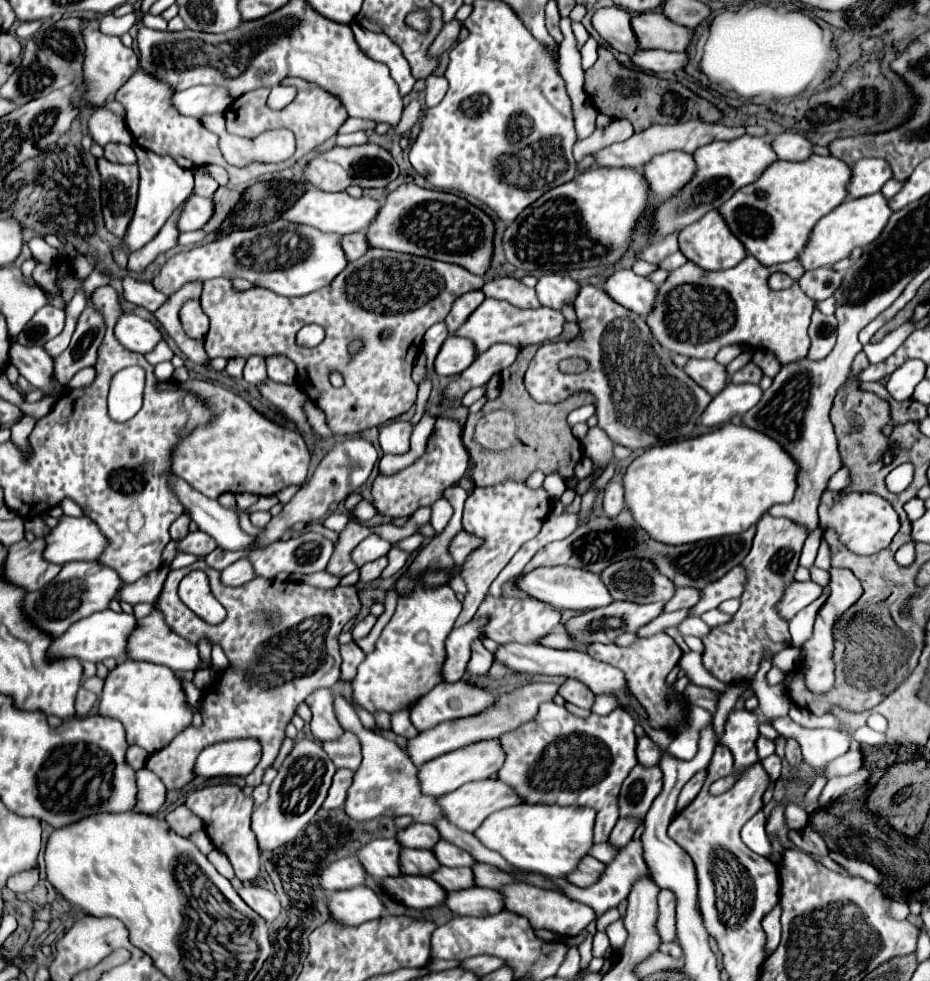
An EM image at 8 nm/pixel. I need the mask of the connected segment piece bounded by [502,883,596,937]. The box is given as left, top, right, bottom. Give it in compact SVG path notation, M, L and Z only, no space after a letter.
M512 883L512 885L504 887L502 893L506 897L506 909L510 909L512 913L518 913L518 915L528 917L530 919L530 925L534 929L548 929L552 933L576 937L592 921L596 921L596 911L592 911L588 905L582 905L578 901L568 899L566 895L560 897L560 893L556 893L556 891L536 889L534 885L528 885L528 883Z

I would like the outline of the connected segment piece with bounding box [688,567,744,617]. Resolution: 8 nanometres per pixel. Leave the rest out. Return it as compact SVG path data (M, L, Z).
M734 567L732 571L728 571L718 581L714 581L714 583L706 585L704 589L700 589L700 593L704 593L704 597L700 597L700 601L694 607L690 607L688 617L698 617L704 611L716 609L726 599L740 597L742 595L742 585L744 585L744 569Z

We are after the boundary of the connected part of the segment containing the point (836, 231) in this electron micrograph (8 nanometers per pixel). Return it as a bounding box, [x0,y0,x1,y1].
[798,193,894,269]

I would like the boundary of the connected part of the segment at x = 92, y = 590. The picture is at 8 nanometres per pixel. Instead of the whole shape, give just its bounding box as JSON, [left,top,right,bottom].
[24,561,124,637]

